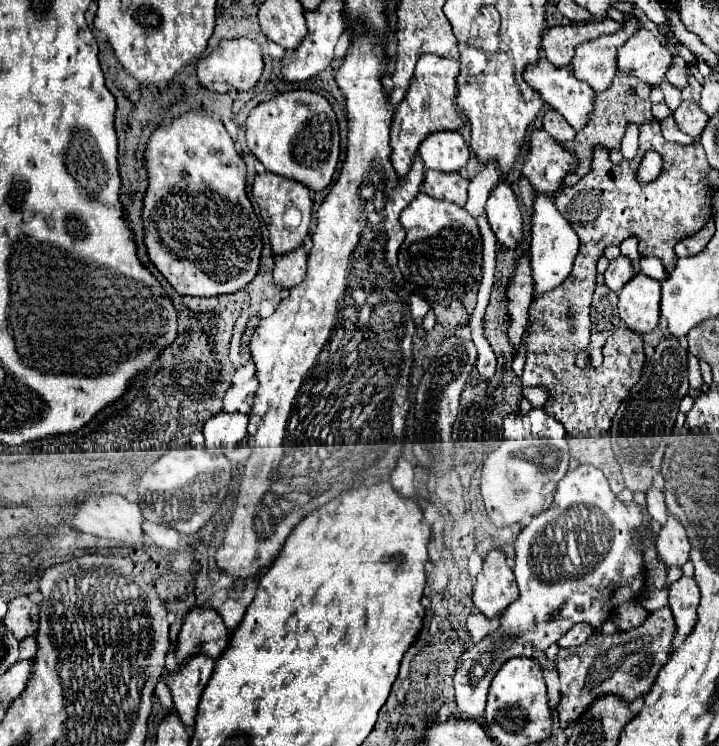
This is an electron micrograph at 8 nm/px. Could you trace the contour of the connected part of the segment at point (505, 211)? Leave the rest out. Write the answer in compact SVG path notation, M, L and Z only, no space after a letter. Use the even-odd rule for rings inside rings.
M500 181L490 191L490 197L486 201L486 215L496 239L504 247L516 249L522 243L522 215L518 209L516 195L506 181Z

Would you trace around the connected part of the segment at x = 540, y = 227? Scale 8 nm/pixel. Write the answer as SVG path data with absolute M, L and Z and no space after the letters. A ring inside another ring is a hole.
M538 193L534 199L534 215L532 215L532 241L530 241L530 263L534 273L536 293L546 293L558 287L572 271L574 257L578 253L580 239L570 223L560 215L552 197Z

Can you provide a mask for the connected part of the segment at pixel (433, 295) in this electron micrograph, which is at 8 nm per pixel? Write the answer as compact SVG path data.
M418 193L416 199L400 213L400 223L406 231L406 239L398 251L398 267L404 279L412 285L412 291L428 301L432 309L448 307L454 299L462 299L472 289L478 273L482 271L482 237L474 217L460 205Z

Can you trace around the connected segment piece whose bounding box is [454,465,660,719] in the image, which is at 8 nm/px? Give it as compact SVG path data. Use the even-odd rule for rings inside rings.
M578 465L576 469L568 471L566 477L558 483L554 505L534 517L528 527L520 531L516 537L516 565L514 575L520 589L520 597L500 615L500 627L486 635L480 643L466 649L458 657L456 673L454 673L454 689L456 689L456 703L462 717L478 719L484 713L486 705L486 693L488 687L498 673L498 669L508 661L510 657L524 655L524 645L530 643L536 651L546 651L552 643L556 643L572 625L576 623L588 623L594 629L600 629L606 619L626 601L640 599L646 585L644 579L648 575L646 559L644 559L644 531L646 523L650 525L650 531L656 535L660 525L646 517L644 509L636 503L622 503L608 485L608 479L604 473L594 465ZM634 539L640 539L640 545L634 545Z

